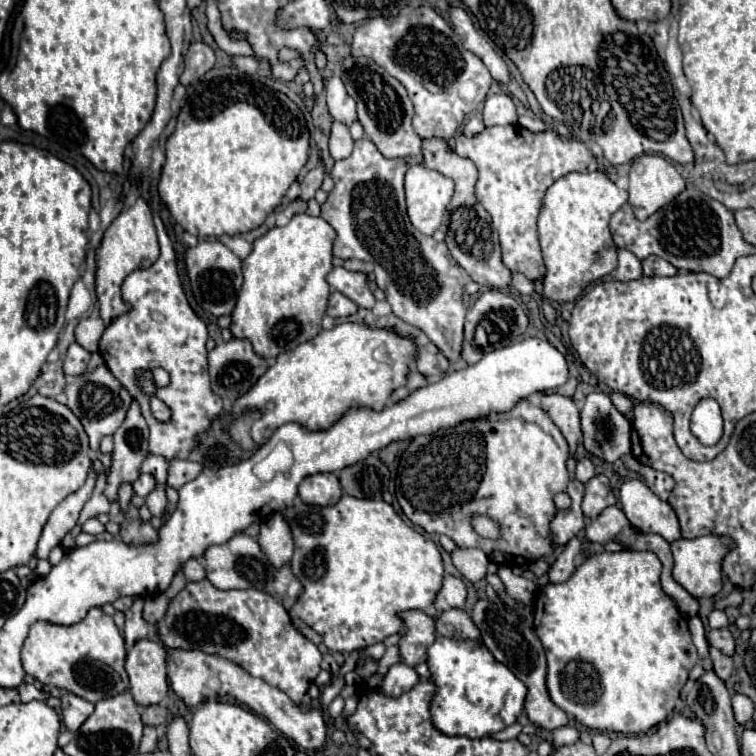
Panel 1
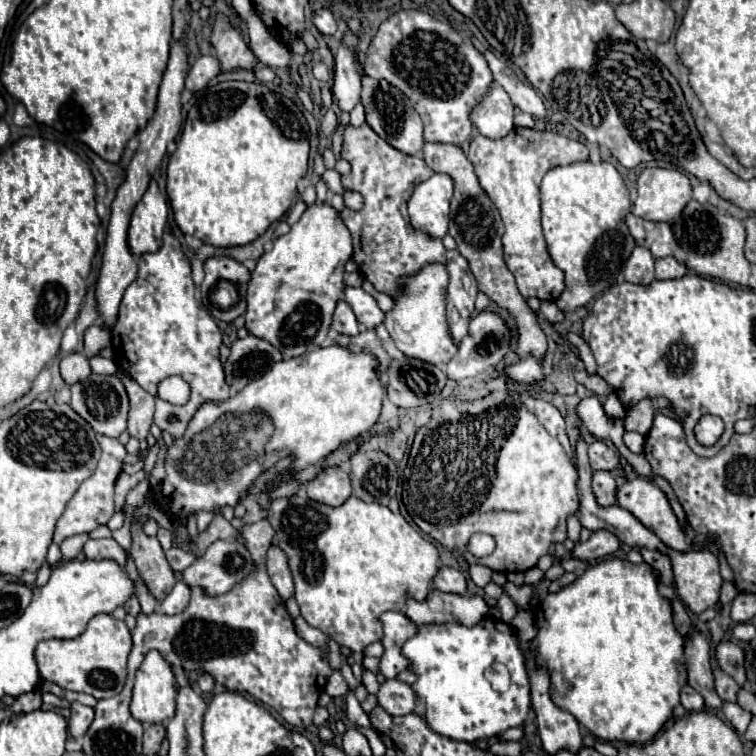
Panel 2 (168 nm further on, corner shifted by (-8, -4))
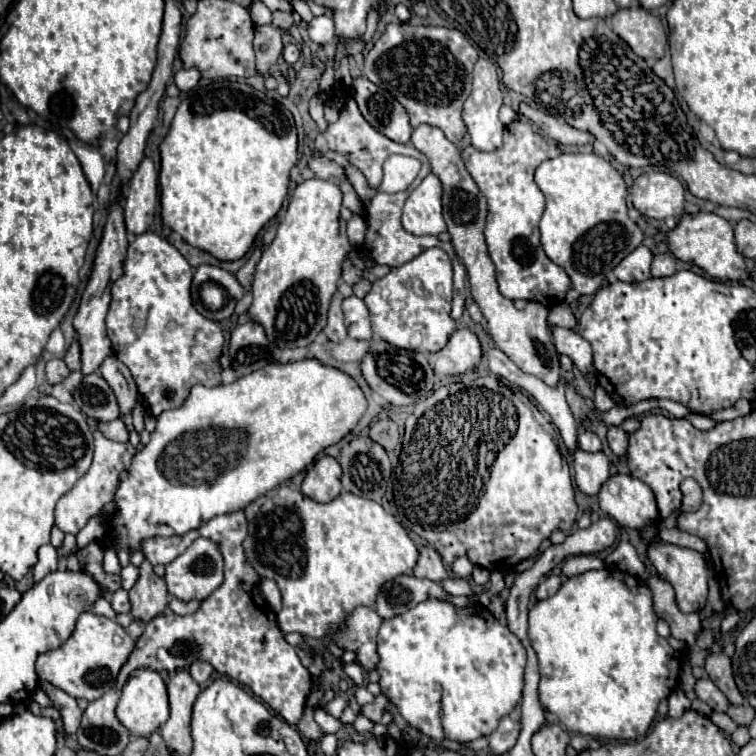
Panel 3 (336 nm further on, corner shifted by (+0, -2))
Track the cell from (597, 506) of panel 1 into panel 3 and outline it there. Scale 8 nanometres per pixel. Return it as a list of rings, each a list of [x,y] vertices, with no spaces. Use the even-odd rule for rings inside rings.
[[[574,449],[572,453],[572,465],[574,465],[574,479],[582,493],[596,495],[602,487],[602,483],[608,479],[610,471],[610,459],[598,451],[598,453],[586,453],[582,449]]]

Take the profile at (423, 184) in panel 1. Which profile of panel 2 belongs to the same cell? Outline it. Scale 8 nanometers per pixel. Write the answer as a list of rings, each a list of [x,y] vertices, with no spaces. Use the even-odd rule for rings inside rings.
[[[434,173],[430,179],[422,181],[408,201],[412,227],[442,239],[448,233],[452,193],[454,181],[450,179],[450,175]]]

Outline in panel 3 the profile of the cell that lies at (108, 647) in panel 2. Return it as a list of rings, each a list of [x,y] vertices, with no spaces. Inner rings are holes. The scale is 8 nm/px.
[[[86,611],[78,617],[74,633],[62,647],[36,659],[36,673],[40,681],[50,681],[54,687],[62,689],[74,699],[82,697],[86,701],[96,701],[116,683],[118,671],[128,661],[132,649],[132,639],[116,621]]]

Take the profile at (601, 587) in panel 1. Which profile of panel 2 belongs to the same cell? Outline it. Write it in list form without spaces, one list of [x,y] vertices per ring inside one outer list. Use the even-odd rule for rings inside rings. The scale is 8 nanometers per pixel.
[[[618,557],[606,559],[606,561],[586,569],[584,575],[580,575],[568,587],[562,587],[562,591],[550,593],[536,609],[534,619],[538,625],[536,639],[538,639],[538,647],[540,647],[540,659],[544,661],[544,665],[548,667],[548,673],[550,673],[552,701],[560,709],[572,713],[578,719],[578,723],[584,725],[598,739],[602,739],[602,741],[628,741],[628,743],[650,741],[664,727],[664,723],[672,717],[674,707],[680,705],[680,689],[688,683],[686,665],[684,665],[684,637],[676,631],[676,627],[672,623],[672,603],[658,593],[658,579],[654,575],[654,569],[648,563],[634,565],[634,563],[630,563],[626,559],[618,559]]]

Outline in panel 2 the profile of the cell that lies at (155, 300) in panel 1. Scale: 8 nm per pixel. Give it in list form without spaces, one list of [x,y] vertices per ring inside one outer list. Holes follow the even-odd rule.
[[[164,233],[160,251],[138,259],[138,277],[122,297],[116,331],[112,325],[112,359],[124,375],[134,379],[152,395],[156,395],[158,383],[170,375],[178,375],[190,385],[192,395],[186,405],[178,407],[156,399],[154,423],[174,439],[182,437],[182,431],[186,431],[194,411],[198,411],[202,403],[222,403],[230,397],[222,363],[218,359],[220,345],[222,333],[218,325],[194,297],[190,261],[184,257],[180,241],[172,233]],[[168,415],[176,415],[178,423],[168,423]]]

